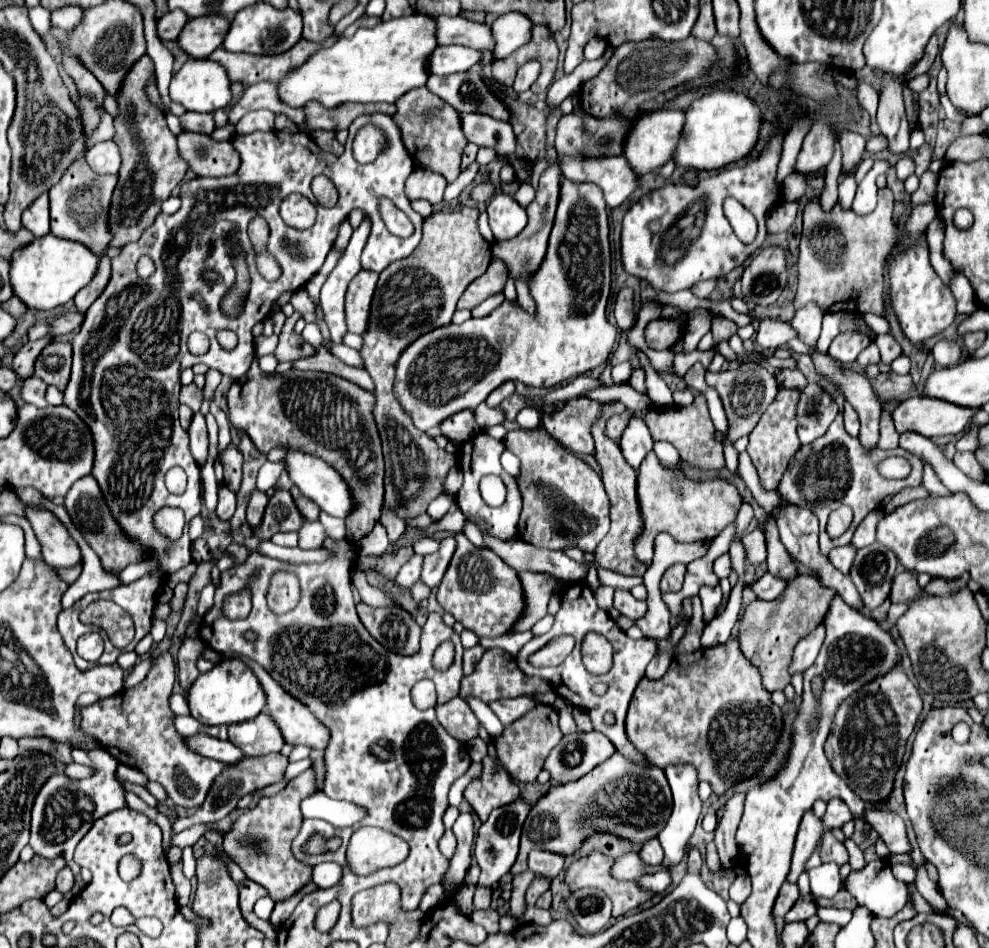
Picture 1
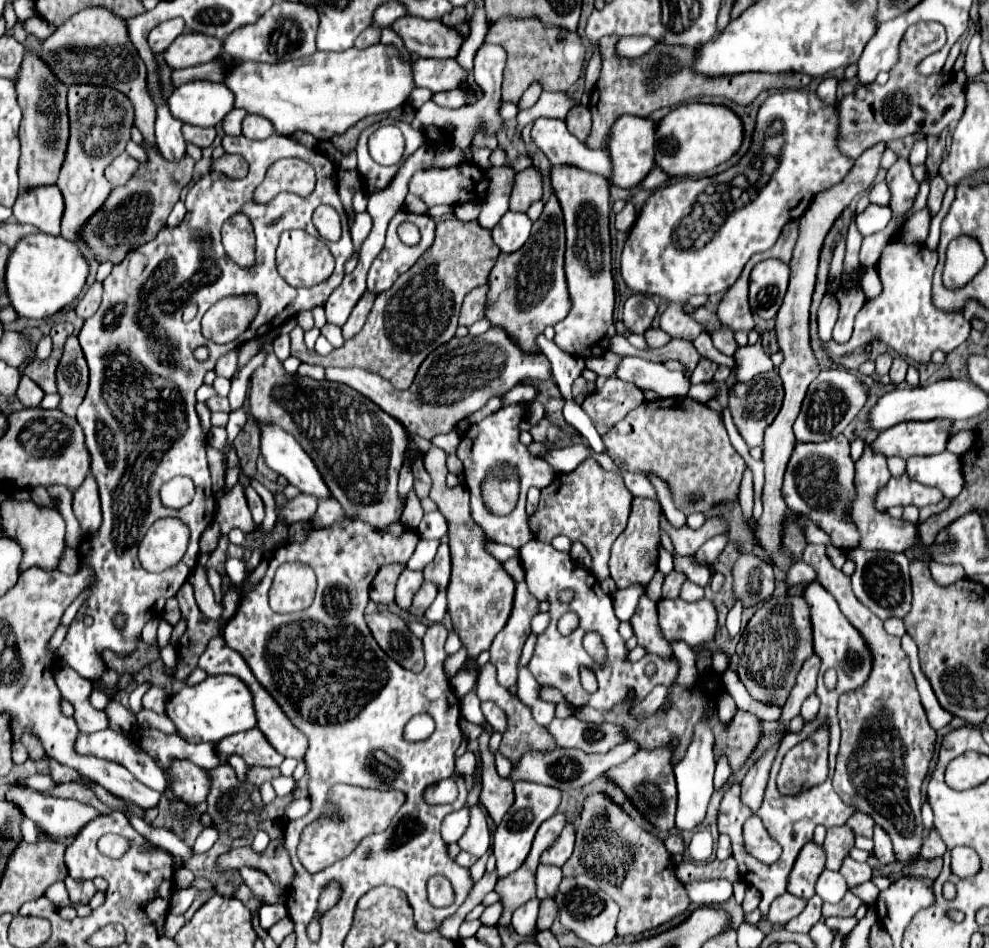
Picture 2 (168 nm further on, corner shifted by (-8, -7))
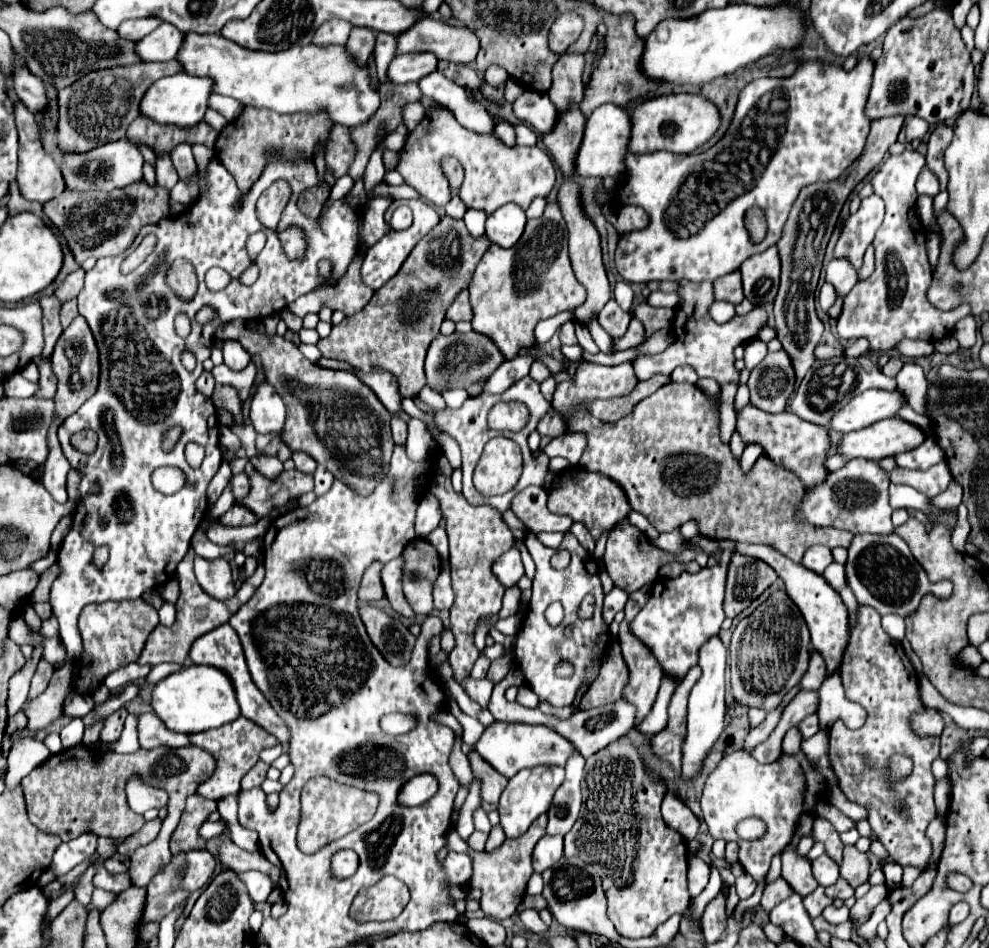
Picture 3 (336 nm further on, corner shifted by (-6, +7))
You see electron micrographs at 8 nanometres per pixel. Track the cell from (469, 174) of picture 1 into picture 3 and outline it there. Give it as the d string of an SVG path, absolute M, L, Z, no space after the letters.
M499 123L499 125L495 125L495 135L497 135L499 139L503 139L505 145L509 145L509 147L515 145L515 133L513 133L513 127L511 127L509 123Z

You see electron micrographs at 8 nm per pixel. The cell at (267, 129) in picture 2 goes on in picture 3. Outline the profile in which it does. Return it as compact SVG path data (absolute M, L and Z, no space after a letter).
M211 95L211 101L209 101L209 107L221 111L221 115L231 123L235 121L241 113L243 113L243 103L231 99L231 97L223 97L223 95Z

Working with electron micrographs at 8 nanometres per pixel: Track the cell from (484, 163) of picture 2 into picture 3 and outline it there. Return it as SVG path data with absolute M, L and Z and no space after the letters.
M439 71L423 77L419 87L425 97L435 99L437 103L451 109L456 120L466 129L478 134L488 134L493 131L494 123L480 97L473 91L455 85Z

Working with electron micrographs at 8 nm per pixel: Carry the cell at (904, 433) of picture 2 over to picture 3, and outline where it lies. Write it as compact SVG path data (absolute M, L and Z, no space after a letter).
M889 417L887 421L877 421L867 429L847 433L841 441L839 453L845 459L871 459L879 461L887 455L897 455L907 449L915 449L925 441L925 431L909 421L899 417Z

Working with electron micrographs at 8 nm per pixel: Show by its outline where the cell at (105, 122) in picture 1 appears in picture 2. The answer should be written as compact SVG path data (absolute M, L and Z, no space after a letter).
M129 140L127 143L126 152L141 164L144 164L147 161L145 150L140 145L137 145L133 140Z

